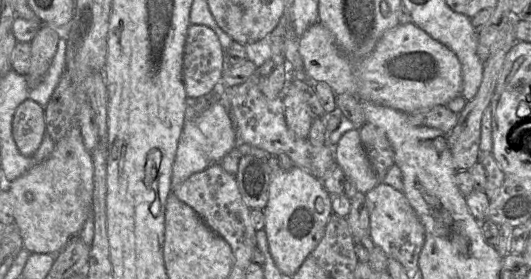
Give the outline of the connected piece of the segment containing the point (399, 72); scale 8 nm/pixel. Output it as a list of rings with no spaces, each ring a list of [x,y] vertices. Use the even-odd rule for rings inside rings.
[[[318,21],[299,38],[299,54],[310,81],[327,83],[335,95],[354,95],[360,101],[406,114],[446,105],[462,91],[461,64],[455,53],[413,22],[399,23],[388,30],[370,54],[353,63],[337,47],[332,33]]]

